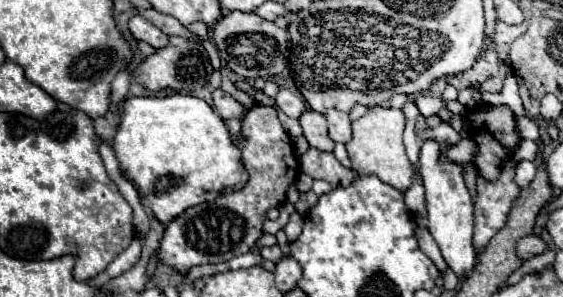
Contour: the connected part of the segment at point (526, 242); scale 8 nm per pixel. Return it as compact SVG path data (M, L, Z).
M527 235L527 237L523 237L519 243L517 243L517 257L521 259L521 261L529 261L529 259L533 259L535 255L541 255L543 251L545 251L545 241L543 239L539 239L539 237L535 237L535 235Z

